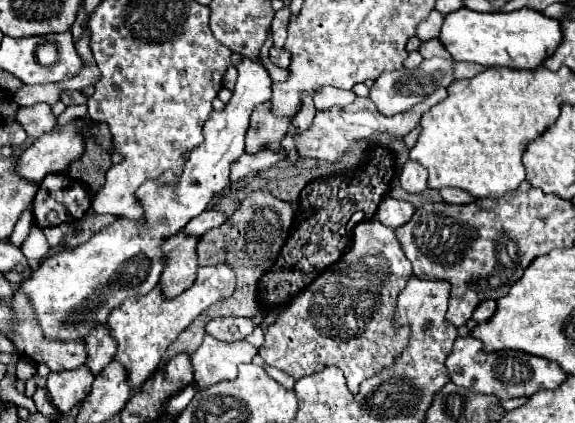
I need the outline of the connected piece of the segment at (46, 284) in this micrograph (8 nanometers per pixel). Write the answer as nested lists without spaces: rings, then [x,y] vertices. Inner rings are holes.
[[[232,54],[232,64],[238,68],[238,82],[232,100],[224,110],[210,114],[204,124],[206,140],[190,154],[182,166],[182,174],[176,176],[168,170],[160,178],[144,182],[136,190],[136,198],[144,208],[142,222],[116,218],[116,222],[96,232],[88,242],[46,258],[44,264],[34,270],[32,278],[20,284],[20,290],[24,290],[32,300],[46,338],[86,338],[90,330],[98,322],[106,322],[110,310],[120,306],[130,294],[150,292],[158,284],[166,264],[162,242],[178,234],[194,216],[202,214],[208,202],[230,184],[230,166],[244,154],[244,134],[250,126],[250,114],[260,102],[266,102],[272,96],[272,80],[260,60],[250,62]]]

